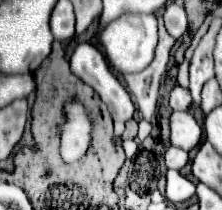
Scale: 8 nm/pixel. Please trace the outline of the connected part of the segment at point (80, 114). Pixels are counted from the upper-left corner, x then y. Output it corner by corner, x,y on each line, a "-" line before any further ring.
66,103
66,125
62,127
62,145
60,145
60,155
66,163
78,161
90,143
90,121
86,117
86,111
82,105

